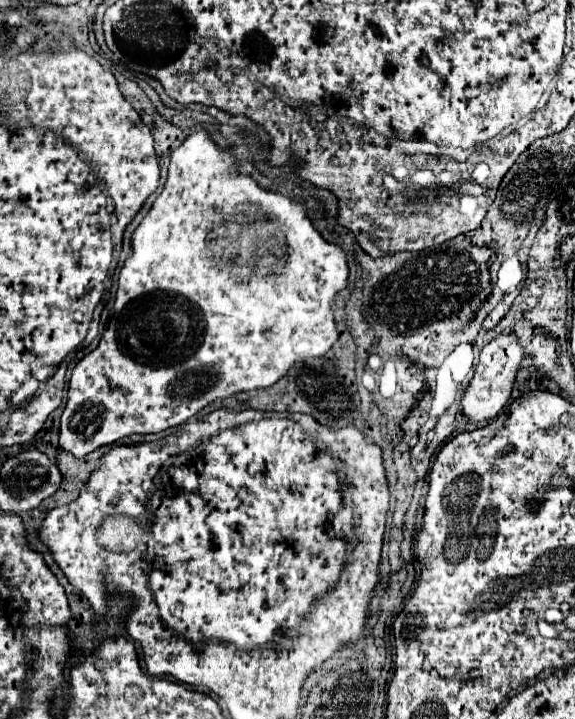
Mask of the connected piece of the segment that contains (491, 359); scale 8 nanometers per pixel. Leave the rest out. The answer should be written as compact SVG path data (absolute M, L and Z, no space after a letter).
M515 333L509 335L499 335L493 341L489 341L483 349L481 349L481 357L479 357L479 365L475 371L475 377L471 379L465 395L463 395L463 413L469 417L469 421L479 423L479 421L487 421L493 419L509 401L511 391L513 391L513 383L515 383L515 375L519 371L519 365L523 361L525 349L519 343L519 337Z

